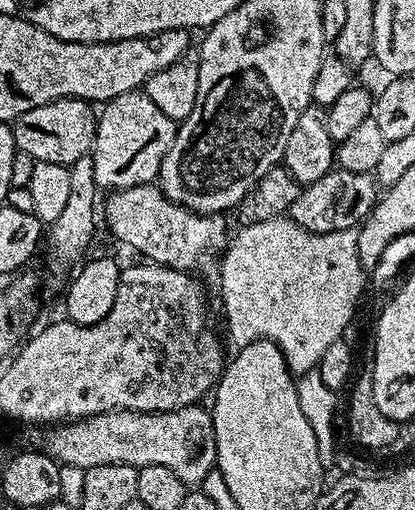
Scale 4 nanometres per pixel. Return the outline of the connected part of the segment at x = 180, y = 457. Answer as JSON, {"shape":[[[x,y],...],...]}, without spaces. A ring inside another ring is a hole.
{"shape":[[[203,406],[175,408],[172,412],[125,412],[116,410],[96,416],[84,416],[82,420],[60,422],[50,429],[45,451],[60,465],[84,470],[93,466],[105,466],[109,462],[121,462],[134,468],[145,466],[169,466],[177,478],[188,486],[202,485],[210,472],[216,471],[217,446],[215,445],[215,417]]]}

